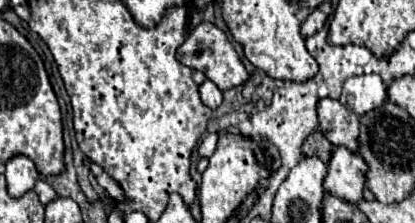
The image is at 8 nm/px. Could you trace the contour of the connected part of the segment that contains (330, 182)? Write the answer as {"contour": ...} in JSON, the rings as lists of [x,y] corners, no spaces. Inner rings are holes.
{"contour":[[[339,146],[333,152],[333,158],[329,162],[325,190],[337,198],[343,198],[351,204],[357,204],[363,198],[367,170],[369,168],[359,154],[353,154],[347,148]]]}

